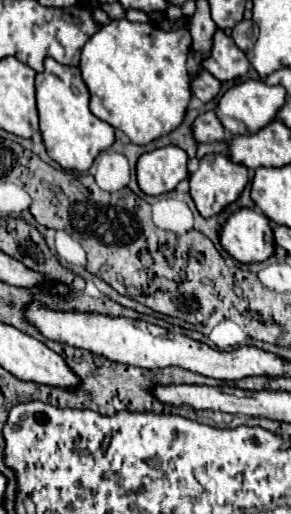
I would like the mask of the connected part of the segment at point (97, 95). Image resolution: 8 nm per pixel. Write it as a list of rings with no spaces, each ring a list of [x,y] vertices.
[[[126,18],[114,20],[106,26],[102,26],[100,32],[96,32],[82,48],[82,60],[80,60],[80,72],[90,88],[92,100],[90,110],[104,122],[108,122],[112,128],[122,130],[130,142],[134,144],[150,144],[158,140],[160,136],[172,132],[178,128],[184,120],[188,102],[192,100],[190,92],[190,72],[186,68],[190,58],[190,46],[192,36],[188,28],[176,28],[176,30],[162,30],[150,22],[138,24],[130,22]]]

